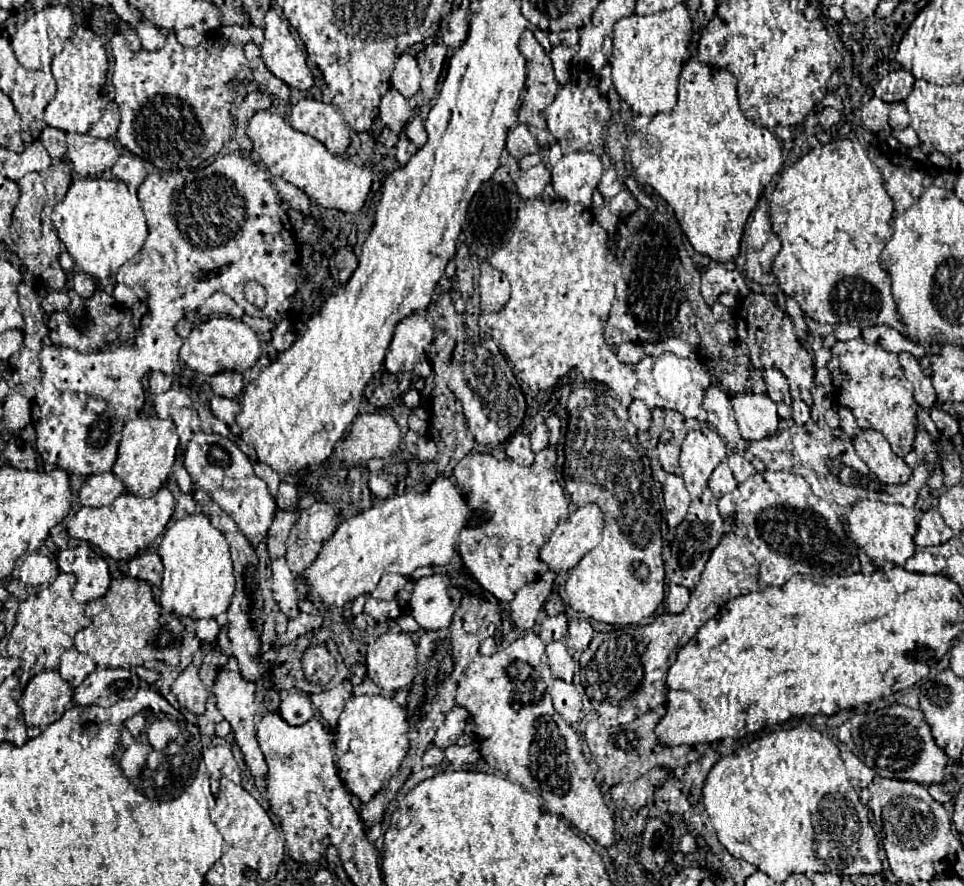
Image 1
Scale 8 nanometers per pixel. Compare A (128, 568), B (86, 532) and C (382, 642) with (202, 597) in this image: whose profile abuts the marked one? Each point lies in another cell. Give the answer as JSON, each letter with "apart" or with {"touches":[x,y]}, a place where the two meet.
{"A":{"touches":[162,565]},"B":{"touches":[166,526]},"C":"apart"}

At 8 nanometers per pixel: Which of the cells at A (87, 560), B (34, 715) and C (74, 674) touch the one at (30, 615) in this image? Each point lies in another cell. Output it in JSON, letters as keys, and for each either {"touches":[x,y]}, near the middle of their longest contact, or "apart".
{"A":{"touches":[72,588]},"B":{"touches":[35,675]},"C":{"touches":[62,654]}}

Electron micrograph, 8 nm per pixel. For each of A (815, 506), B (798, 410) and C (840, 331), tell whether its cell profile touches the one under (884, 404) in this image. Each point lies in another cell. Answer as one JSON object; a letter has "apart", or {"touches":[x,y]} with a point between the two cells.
{"A":"apart","B":"apart","C":{"touches":[849,339]}}

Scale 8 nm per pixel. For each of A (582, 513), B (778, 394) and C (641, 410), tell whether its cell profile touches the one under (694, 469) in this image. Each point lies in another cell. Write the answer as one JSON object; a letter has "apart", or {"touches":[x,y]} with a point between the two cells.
{"A":"apart","B":"apart","C":"apart"}

